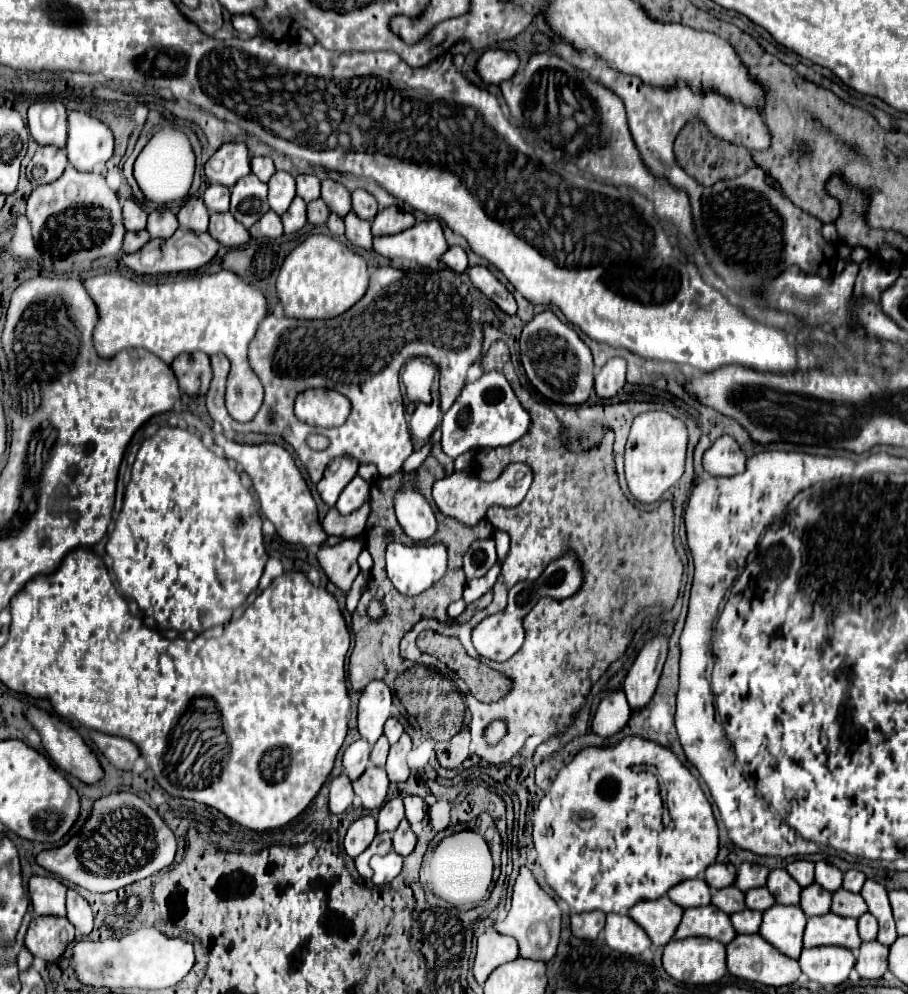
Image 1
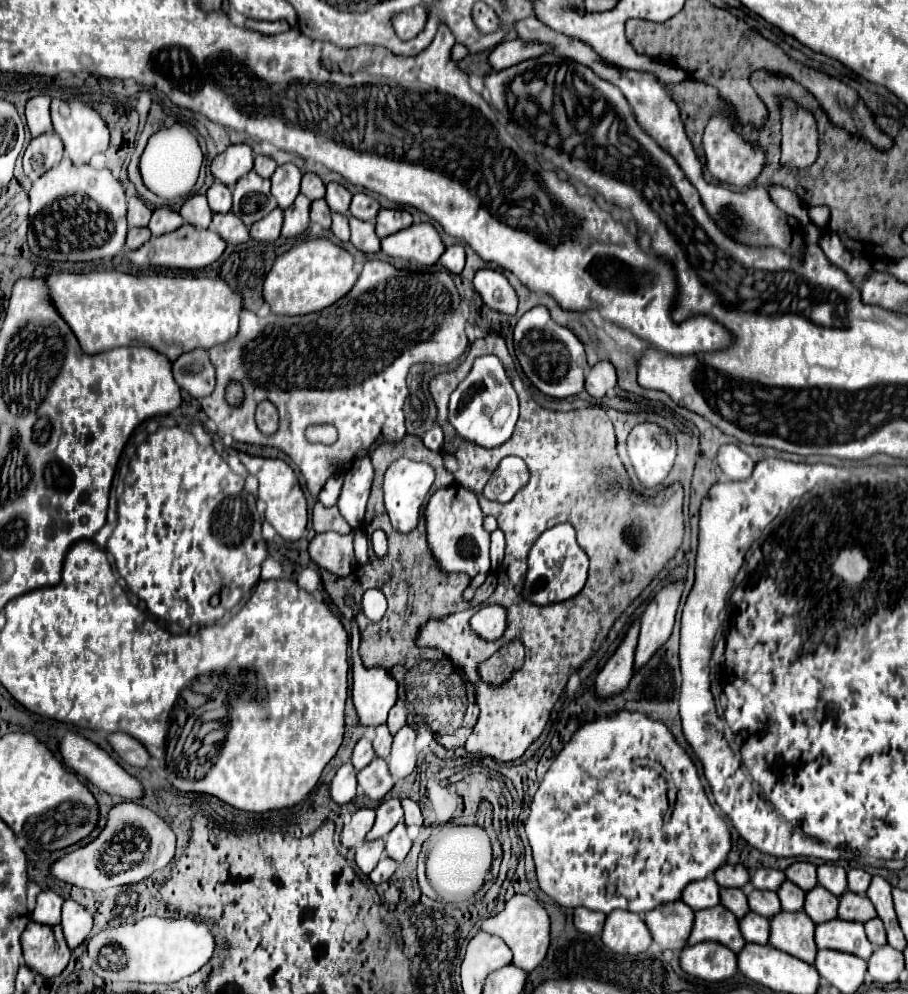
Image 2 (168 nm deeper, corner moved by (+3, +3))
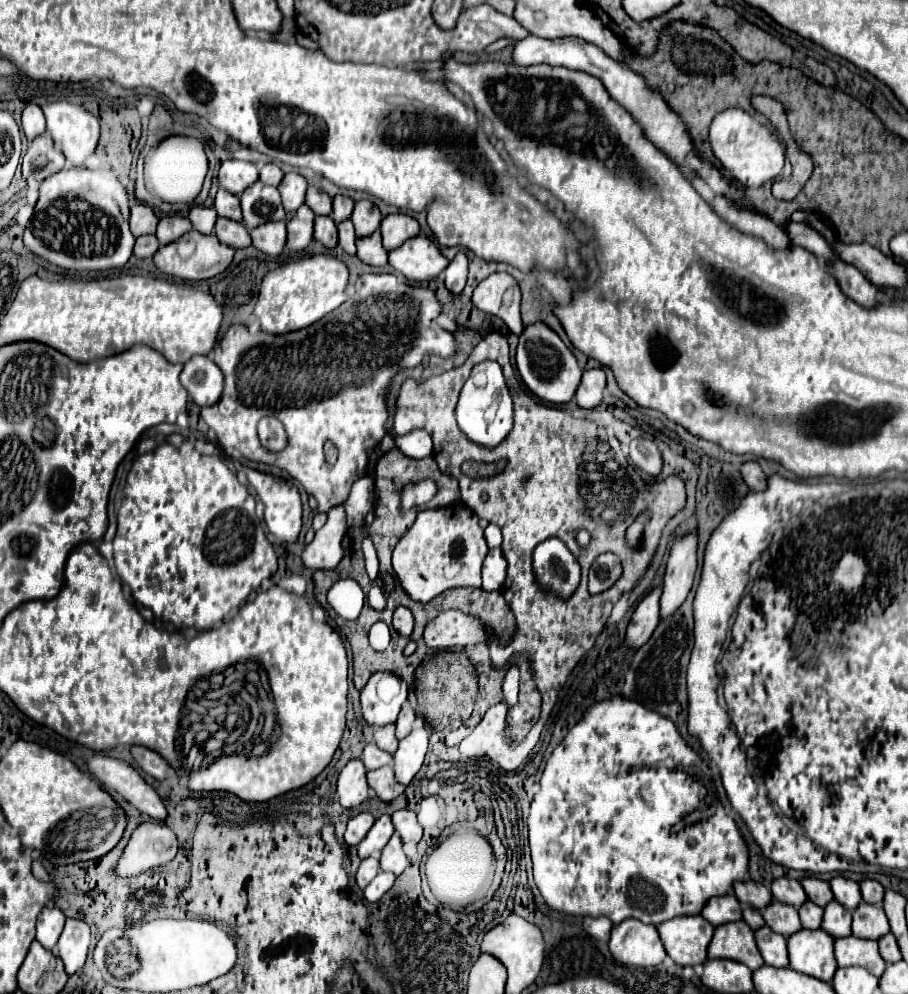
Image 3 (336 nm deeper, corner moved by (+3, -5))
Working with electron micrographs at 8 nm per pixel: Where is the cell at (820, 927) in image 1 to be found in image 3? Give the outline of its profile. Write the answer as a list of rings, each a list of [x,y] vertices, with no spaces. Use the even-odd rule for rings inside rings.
[[[853,935],[839,937],[833,943],[833,953],[839,967],[865,967],[875,977],[879,977],[885,969],[885,961],[877,951],[877,941],[873,939],[857,939]]]

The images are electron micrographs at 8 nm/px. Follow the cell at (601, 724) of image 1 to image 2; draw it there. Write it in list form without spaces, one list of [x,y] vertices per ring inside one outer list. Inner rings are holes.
[[[639,619],[631,623],[631,627],[625,633],[625,639],[621,641],[621,645],[615,649],[615,653],[607,659],[605,667],[597,675],[597,695],[613,695],[613,691],[625,687],[625,683],[629,683],[629,679],[633,677],[639,625],[641,625]]]

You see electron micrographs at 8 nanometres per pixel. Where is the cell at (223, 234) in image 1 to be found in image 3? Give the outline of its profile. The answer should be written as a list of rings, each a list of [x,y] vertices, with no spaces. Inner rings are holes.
[[[219,217],[215,223],[215,235],[219,237],[221,243],[225,243],[233,249],[241,249],[241,247],[251,245],[251,237],[249,237],[249,231],[245,229],[245,225],[237,223],[237,221],[223,219],[223,217]]]

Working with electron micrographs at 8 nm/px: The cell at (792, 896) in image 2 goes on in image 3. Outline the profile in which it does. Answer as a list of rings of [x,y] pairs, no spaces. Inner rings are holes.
[[[805,901],[799,907],[799,919],[801,919],[801,925],[805,929],[819,929],[821,917],[823,917],[823,909],[811,901]]]

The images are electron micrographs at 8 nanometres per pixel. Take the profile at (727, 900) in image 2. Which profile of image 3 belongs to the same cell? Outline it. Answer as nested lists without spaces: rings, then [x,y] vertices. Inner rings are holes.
[[[745,903],[741,905],[741,909],[743,909],[743,919],[745,919],[745,923],[749,923],[749,927],[757,929],[757,927],[765,925],[765,921],[763,921],[763,917],[761,917],[761,911],[759,911],[759,909],[749,907],[749,905],[745,905]]]

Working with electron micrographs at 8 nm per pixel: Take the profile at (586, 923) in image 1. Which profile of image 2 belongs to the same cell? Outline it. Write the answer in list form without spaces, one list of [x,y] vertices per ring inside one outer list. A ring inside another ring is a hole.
[[[581,907],[581,909],[575,909],[573,923],[575,923],[575,927],[577,927],[581,933],[595,935],[595,933],[601,933],[601,931],[603,931],[605,913],[589,911],[589,909],[583,909],[583,907]]]

